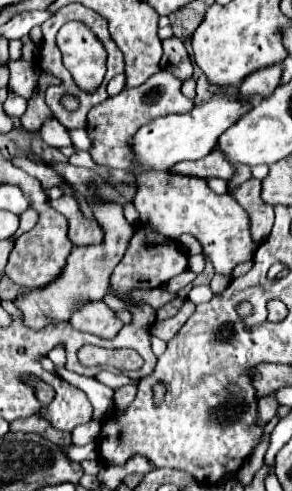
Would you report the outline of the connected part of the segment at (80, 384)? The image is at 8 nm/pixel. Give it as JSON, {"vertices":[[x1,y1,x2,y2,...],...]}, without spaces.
{"vertices":[[55,367,55,371,59,376,69,382,71,385,82,389,94,409,94,419,96,421,106,421,112,415,114,409,114,389,110,389,108,385,100,383,94,377,86,377,77,373,68,371,65,367]]}

